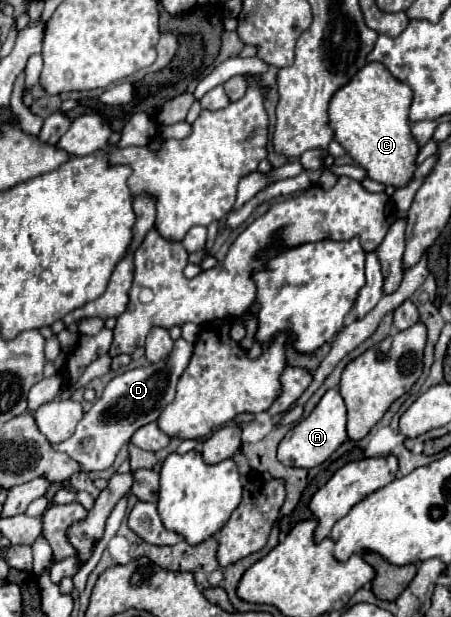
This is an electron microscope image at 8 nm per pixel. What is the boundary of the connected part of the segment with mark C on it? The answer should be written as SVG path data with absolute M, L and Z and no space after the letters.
M369 62L333 96L329 104L329 120L335 130L335 140L359 166L367 170L371 180L385 186L405 188L417 168L415 158L419 154L419 144L411 134L411 100L413 92L405 82L393 78L383 64Z

